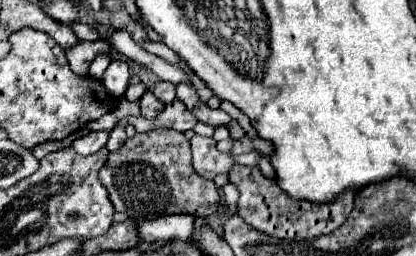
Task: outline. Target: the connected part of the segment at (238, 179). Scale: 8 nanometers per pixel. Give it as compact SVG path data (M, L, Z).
M233 164L229 170L229 180L239 188L239 200L237 200L237 214L255 230L265 232L273 238L287 238L287 240L305 240L305 238L317 238L323 234L333 232L339 228L345 218L349 216L353 208L353 192L347 190L343 196L339 196L333 204L313 204L313 202L299 202L291 200L273 178L265 178L257 166L241 166Z

